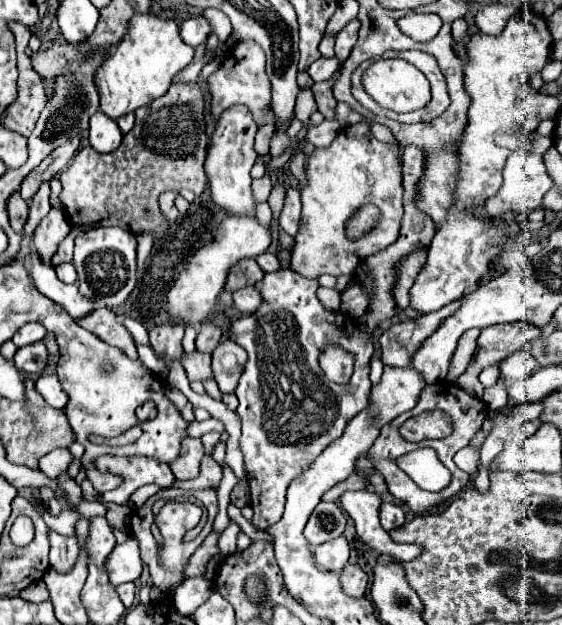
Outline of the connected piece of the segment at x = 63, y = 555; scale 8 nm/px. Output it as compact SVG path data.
M50 531L50 565L60 573L68 573L76 563L80 547L76 537L64 537Z

